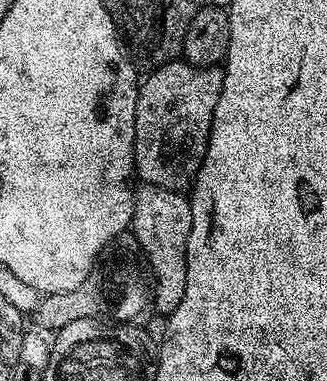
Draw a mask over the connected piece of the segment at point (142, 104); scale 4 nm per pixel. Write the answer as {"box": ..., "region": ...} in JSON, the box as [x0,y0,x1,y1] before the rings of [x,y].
{"box":[134,65,224,192],"region":[[[167,65],[153,68],[150,75],[141,80],[136,101],[136,121],[134,122],[134,169],[143,184],[163,187],[169,191],[189,192],[208,149],[212,117],[216,101],[220,101],[220,89],[224,74],[221,66],[191,67],[189,65]]]}

